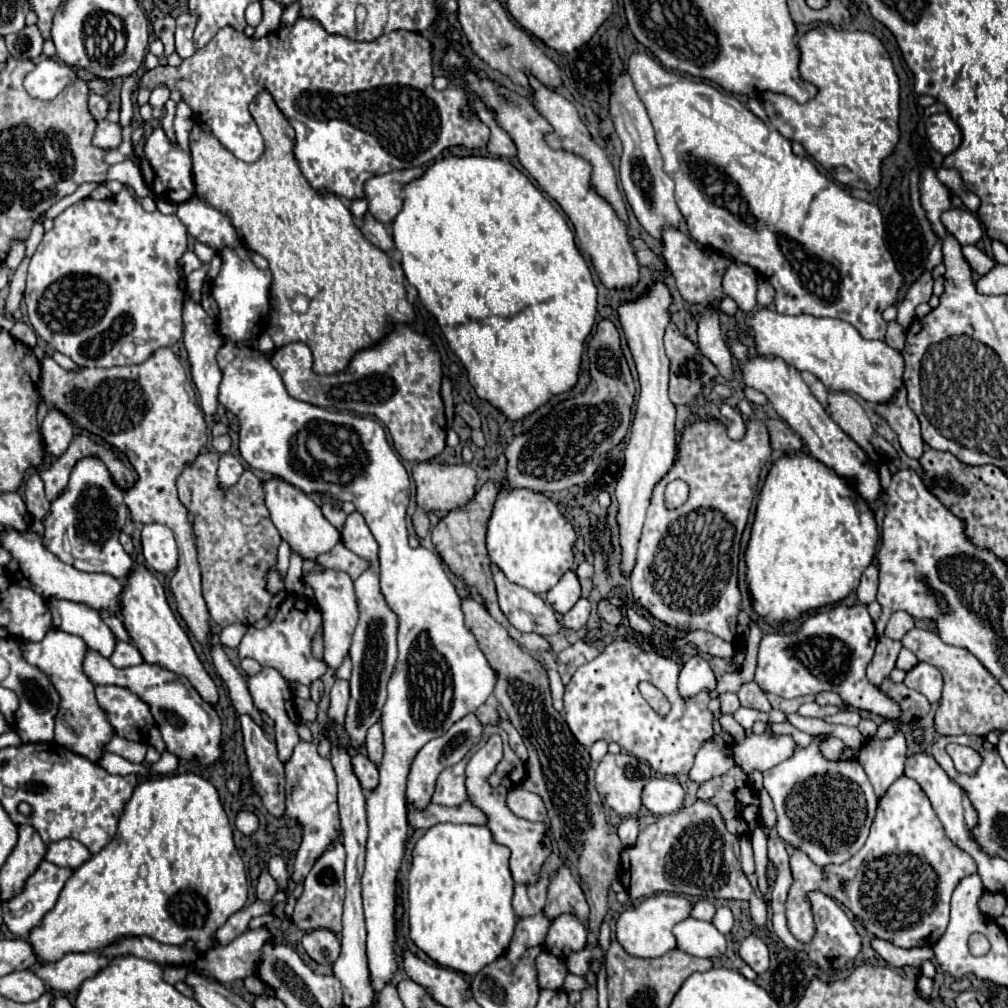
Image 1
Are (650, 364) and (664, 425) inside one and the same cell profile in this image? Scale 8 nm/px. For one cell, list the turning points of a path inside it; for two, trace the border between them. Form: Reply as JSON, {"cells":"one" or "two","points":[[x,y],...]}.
{"cells":"one","points":[[654,395]]}

